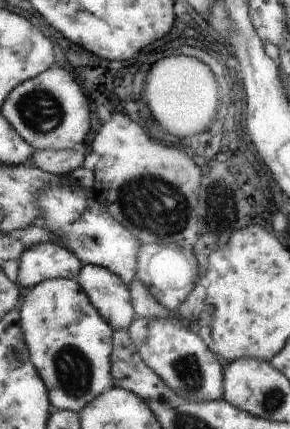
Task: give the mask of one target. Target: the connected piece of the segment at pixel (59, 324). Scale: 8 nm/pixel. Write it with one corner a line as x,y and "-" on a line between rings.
50,279
25,296
21,309
22,326
34,364
49,386
54,409
81,413
93,400
116,387
113,373
115,328
90,300
82,283
76,279

